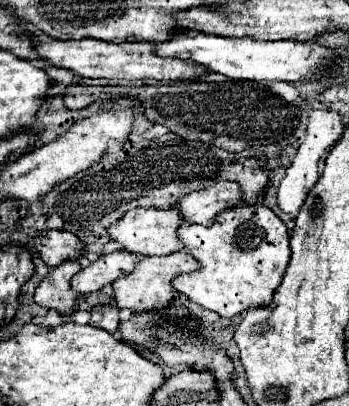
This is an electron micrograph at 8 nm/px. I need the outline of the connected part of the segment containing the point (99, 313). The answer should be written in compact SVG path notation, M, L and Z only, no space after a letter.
M101 305L101 307L93 307L91 309L91 321L89 325L105 329L109 333L115 333L119 327L119 309L111 307L111 305Z

